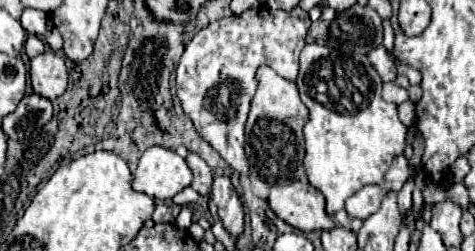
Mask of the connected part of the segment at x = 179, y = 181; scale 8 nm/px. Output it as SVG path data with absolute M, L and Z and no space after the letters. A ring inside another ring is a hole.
M152 146L138 160L132 188L154 200L170 200L190 184L192 172L186 166L186 160L170 148Z

